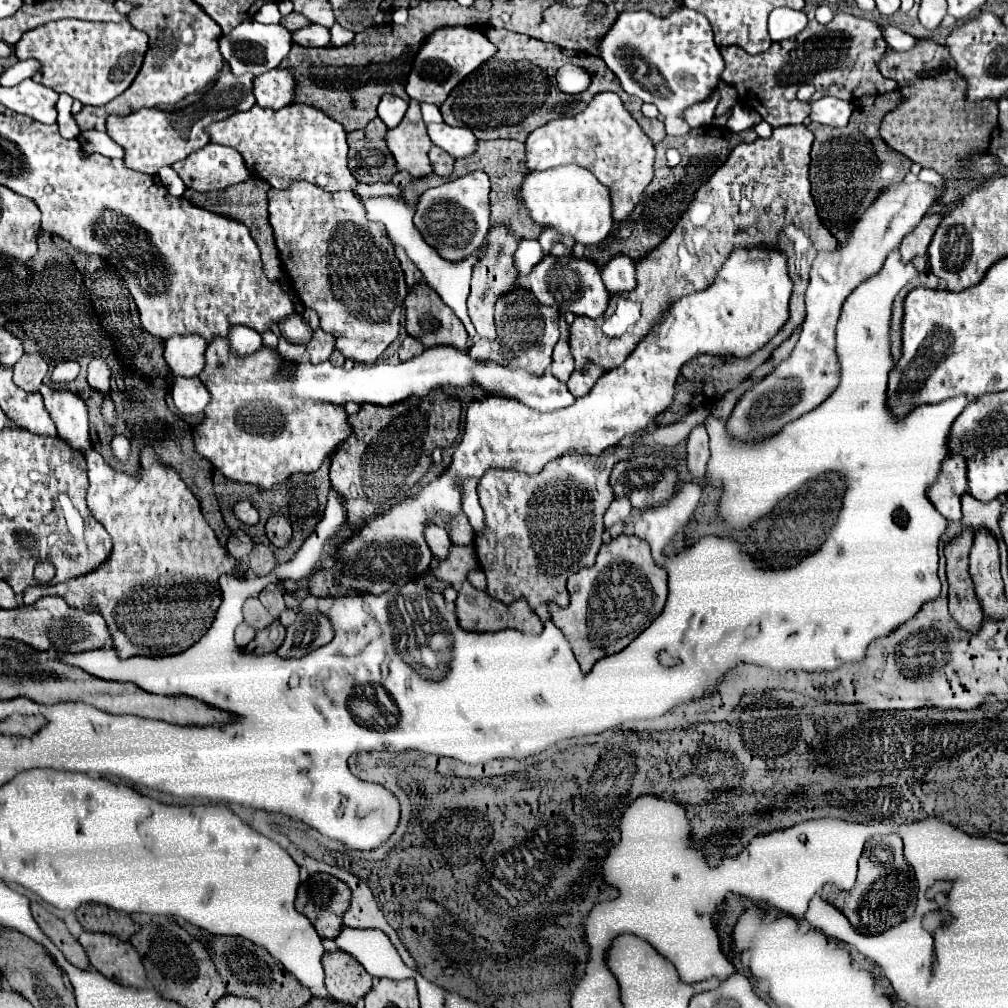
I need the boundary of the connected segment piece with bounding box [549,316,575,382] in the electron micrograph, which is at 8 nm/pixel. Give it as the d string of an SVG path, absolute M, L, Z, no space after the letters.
M561 316L559 318L559 328L561 328L561 338L555 346L555 352L553 352L553 362L549 366L549 372L555 374L555 378L559 378L561 382L567 382L573 368L575 368L575 360L571 358L571 350L569 350L569 344L567 344L567 324L565 324L565 318Z

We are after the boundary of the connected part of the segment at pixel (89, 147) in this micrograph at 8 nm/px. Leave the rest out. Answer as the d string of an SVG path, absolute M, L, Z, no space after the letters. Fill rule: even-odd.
M89 130L83 132L79 136L79 146L83 148L85 154L103 154L103 156L113 156L113 158L121 158L121 146L117 146L105 132L97 132L97 130Z

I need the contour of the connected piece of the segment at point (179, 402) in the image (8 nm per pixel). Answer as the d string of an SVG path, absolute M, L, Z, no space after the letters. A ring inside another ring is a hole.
M173 378L171 396L179 414L201 414L211 400L211 394L199 378Z

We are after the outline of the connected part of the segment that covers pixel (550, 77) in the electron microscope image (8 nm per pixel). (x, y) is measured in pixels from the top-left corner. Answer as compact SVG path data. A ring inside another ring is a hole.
M489 28L485 32L485 36L489 38L489 42L493 42L497 46L495 58L489 58L485 62L485 66L479 66L479 70L473 70L471 76L463 78L463 82L459 82L459 86L455 86L455 90L451 90L445 104L439 106L445 124L471 128L479 140L513 138L513 140L525 142L527 136L535 128L539 128L551 120L563 118L563 116L575 116L575 110L585 108L587 102L597 92L615 92L623 100L627 112L637 120L637 124L651 138L653 144L659 144L665 138L663 122L643 116L643 112L641 112L643 102L621 90L619 80L605 66L605 62L601 58L573 52L573 50L561 50L555 44L541 42L541 40L529 38L525 34L515 34L505 28ZM565 62L583 66L591 74L591 86L585 92L571 96L571 94L563 94L557 88L555 72Z

